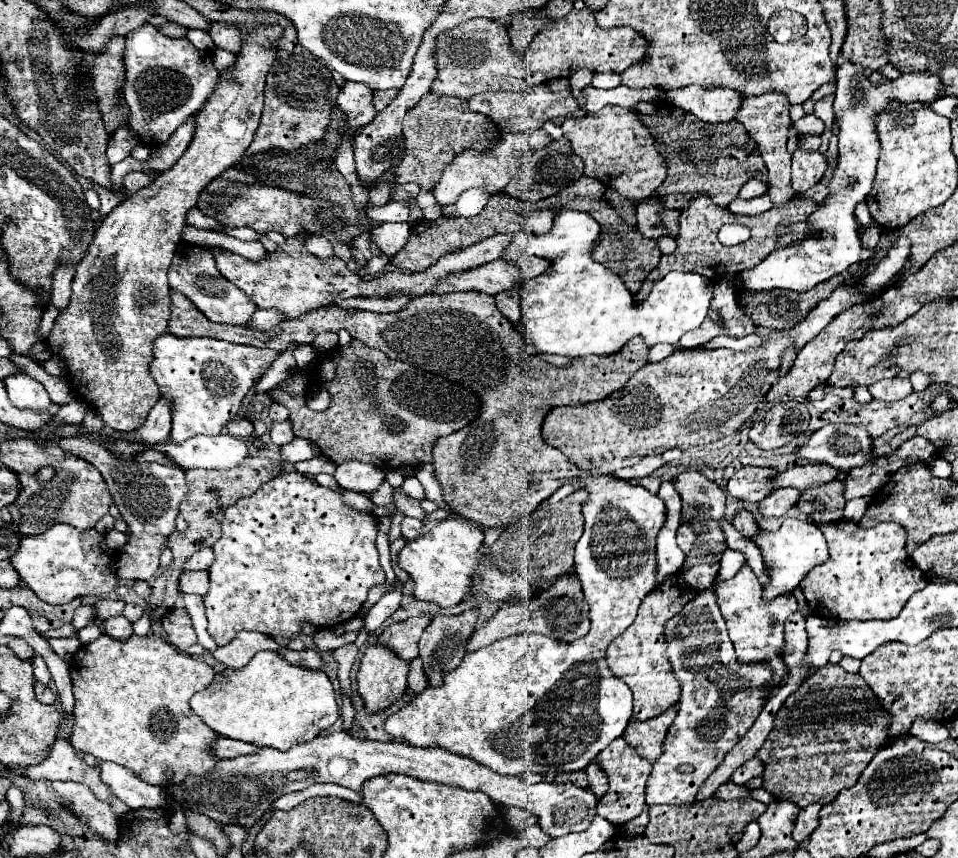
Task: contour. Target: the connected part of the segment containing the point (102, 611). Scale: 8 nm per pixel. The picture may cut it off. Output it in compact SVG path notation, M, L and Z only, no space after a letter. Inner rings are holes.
M100 599L94 603L96 607L96 615L102 617L102 619L110 619L110 617L118 617L122 615L122 609L124 609L124 601L112 601L112 599Z

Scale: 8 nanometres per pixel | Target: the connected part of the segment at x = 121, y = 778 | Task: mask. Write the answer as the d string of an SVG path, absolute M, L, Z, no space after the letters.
M93 755L83 757L88 765L98 765L101 771L101 779L106 781L116 793L118 799L122 799L130 809L168 809L172 807L170 795L164 789L158 789L146 781L142 781L136 773L132 773L126 767L120 767L110 761L99 761Z

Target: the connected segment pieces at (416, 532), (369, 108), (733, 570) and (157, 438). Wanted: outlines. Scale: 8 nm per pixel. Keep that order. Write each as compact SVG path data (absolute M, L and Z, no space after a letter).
M404 517L402 519L402 535L410 541L420 537L420 529L422 529L422 521L414 519L414 517Z
M346 81L338 95L338 107L348 115L348 127L356 129L370 123L376 117L376 109L372 105L374 91L370 91L364 83Z
M726 549L720 560L720 577L722 579L732 578L738 572L738 567L742 567L742 561L746 561L746 557L740 551Z
M160 399L148 413L148 419L144 421L142 427L138 427L130 433L120 433L120 435L126 435L128 441L136 441L136 443L150 447L150 445L158 445L158 443L166 441L170 435L170 427L172 427L172 421L170 421L168 401Z

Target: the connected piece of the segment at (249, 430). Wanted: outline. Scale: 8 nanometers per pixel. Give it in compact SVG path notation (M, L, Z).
M234 419L234 421L230 421L230 425L226 425L226 431L230 435L234 435L234 437L246 439L246 437L250 437L254 433L254 425L248 419Z

